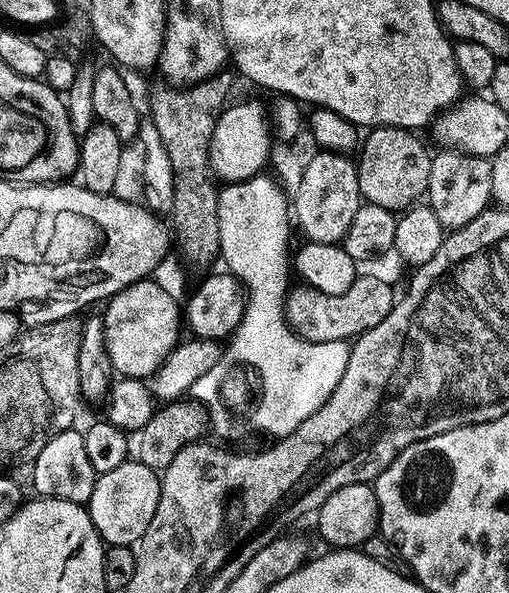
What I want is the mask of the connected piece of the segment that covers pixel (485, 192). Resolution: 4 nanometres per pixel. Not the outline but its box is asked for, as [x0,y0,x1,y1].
[427,151,493,231]

